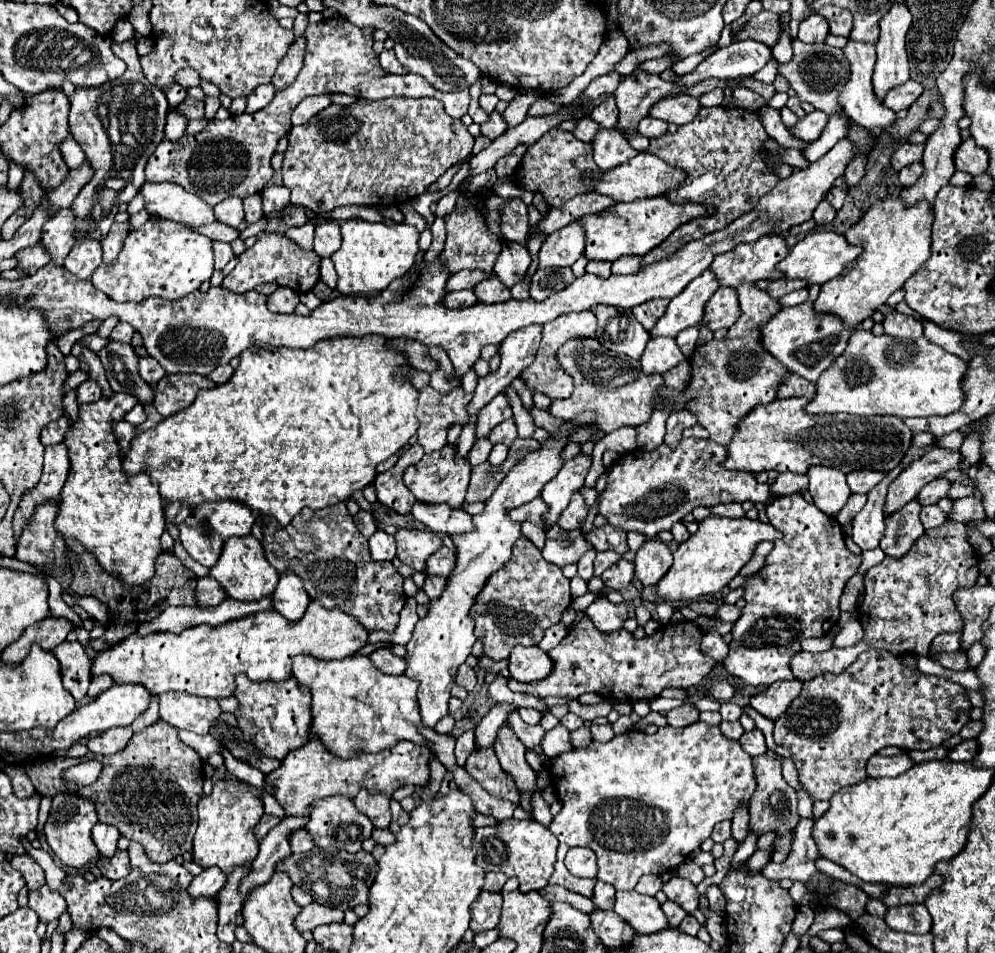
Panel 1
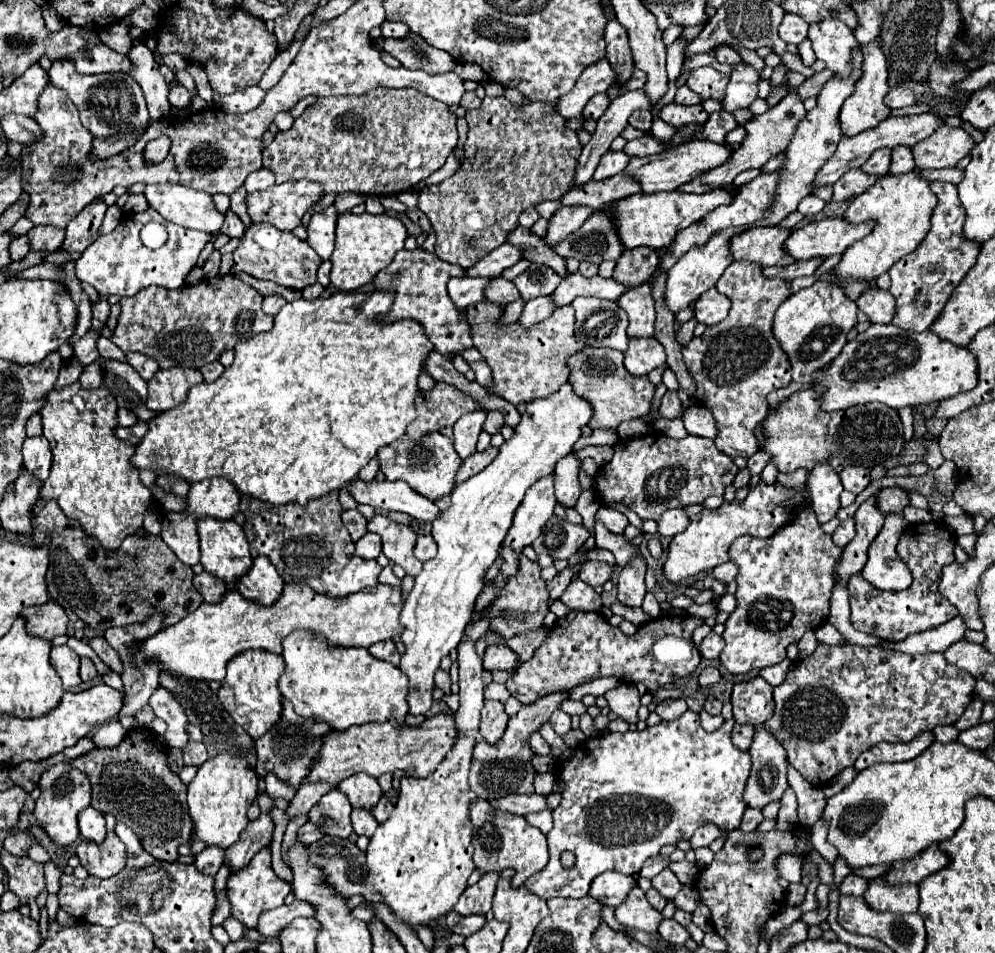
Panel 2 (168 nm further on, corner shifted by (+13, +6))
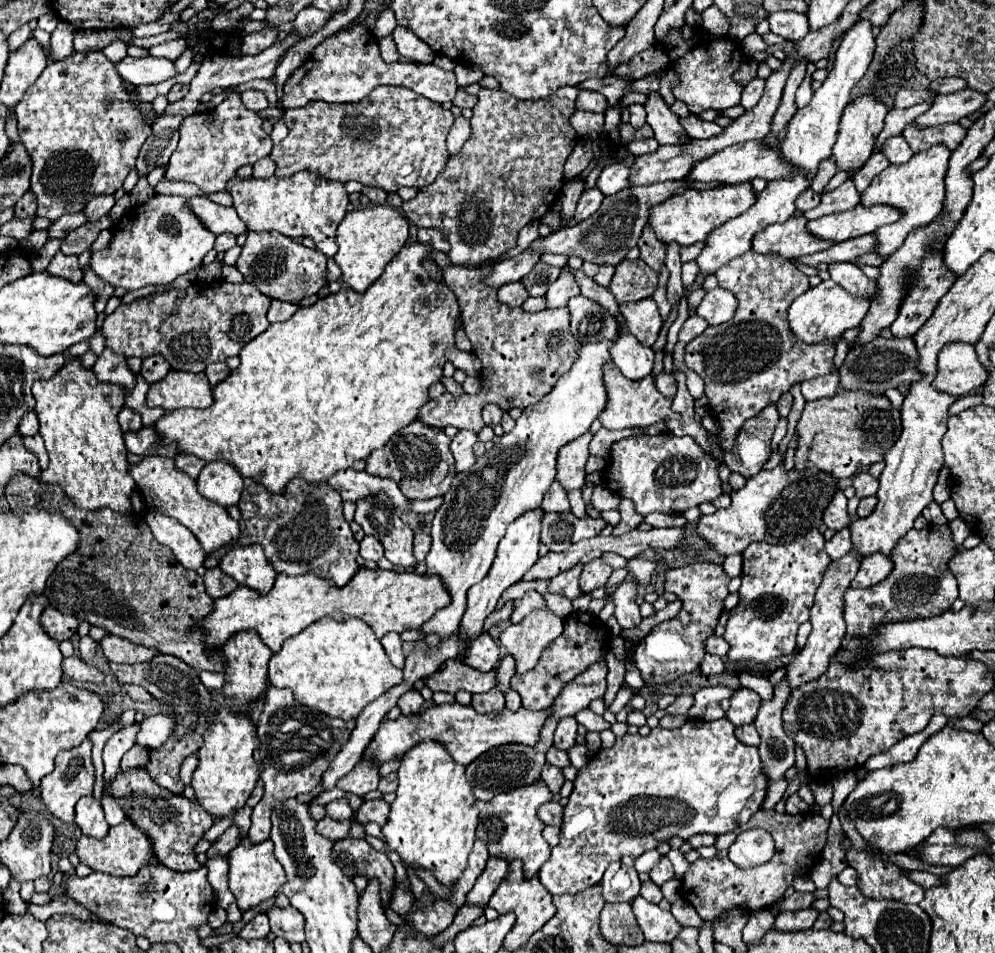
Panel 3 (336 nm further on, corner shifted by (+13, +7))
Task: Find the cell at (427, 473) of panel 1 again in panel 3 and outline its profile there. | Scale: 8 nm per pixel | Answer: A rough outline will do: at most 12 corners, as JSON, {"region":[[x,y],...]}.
{"region":[[420,420],[368,456],[366,472],[412,500],[444,496],[450,438]]}

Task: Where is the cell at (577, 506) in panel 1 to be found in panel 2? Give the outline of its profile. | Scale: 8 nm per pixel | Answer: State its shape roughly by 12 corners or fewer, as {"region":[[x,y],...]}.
{"region":[[568,453],[556,463],[558,503],[574,507],[582,487],[580,459]]}

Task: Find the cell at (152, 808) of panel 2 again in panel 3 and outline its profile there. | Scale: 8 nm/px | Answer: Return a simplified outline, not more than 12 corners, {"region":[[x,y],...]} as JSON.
{"region":[[144,768],[106,788],[148,836],[154,858],[200,868],[194,846],[214,824],[204,808],[160,788]]}

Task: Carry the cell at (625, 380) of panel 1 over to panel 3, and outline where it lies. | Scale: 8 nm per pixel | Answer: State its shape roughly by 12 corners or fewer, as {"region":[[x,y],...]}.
{"region":[[604,364],[608,430],[678,418],[652,376],[628,380]]}

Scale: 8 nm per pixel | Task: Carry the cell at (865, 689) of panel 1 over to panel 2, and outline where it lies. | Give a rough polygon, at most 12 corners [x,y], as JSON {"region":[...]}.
{"region":[[818,645],[766,725],[822,787],[880,741],[954,725],[942,653]]}

